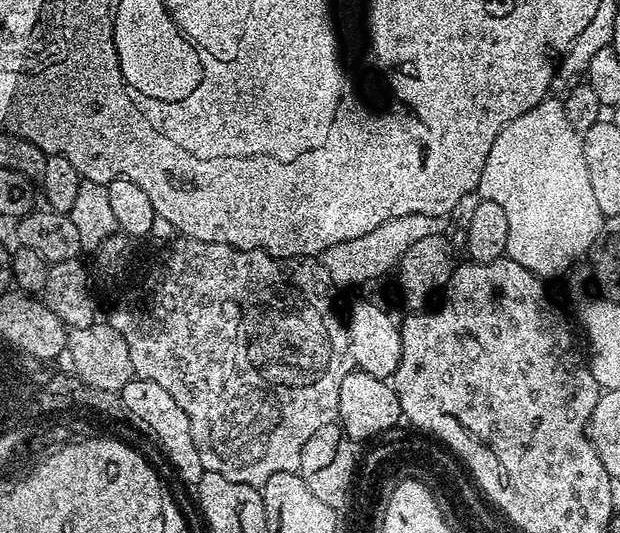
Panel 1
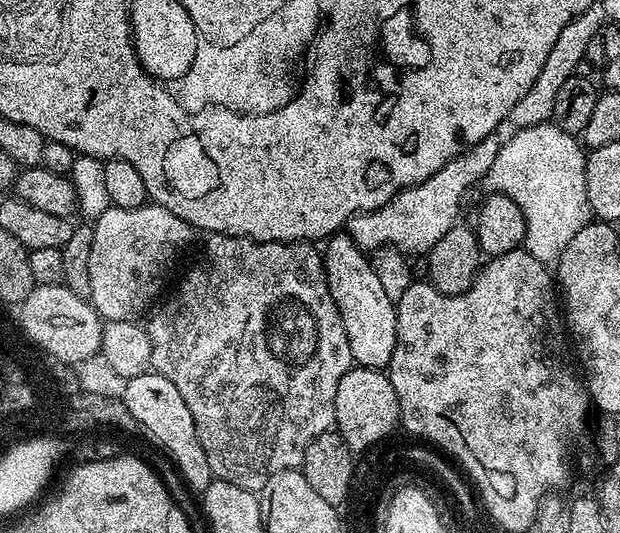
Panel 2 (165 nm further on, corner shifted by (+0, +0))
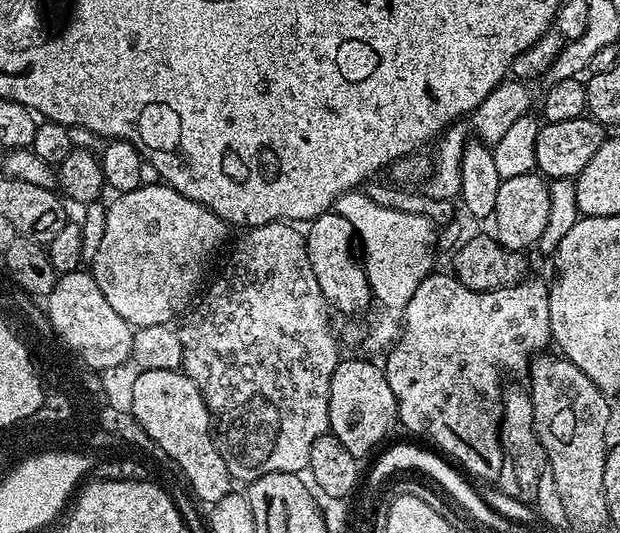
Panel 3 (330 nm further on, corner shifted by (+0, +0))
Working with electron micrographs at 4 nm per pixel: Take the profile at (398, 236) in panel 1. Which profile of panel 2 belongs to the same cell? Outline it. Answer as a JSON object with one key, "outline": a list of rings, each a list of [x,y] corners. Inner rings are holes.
{"outline":[[[493,134],[482,138],[482,142],[464,149],[464,153],[454,157],[433,176],[416,184],[412,188],[404,188],[396,193],[396,197],[386,202],[381,208],[372,212],[359,211],[351,216],[346,225],[346,234],[365,253],[372,254],[381,248],[395,248],[409,257],[423,257],[458,223],[456,215],[460,212],[460,203],[464,200],[468,188],[472,188],[483,181],[484,176],[494,166],[494,158],[498,158],[502,140]]]}

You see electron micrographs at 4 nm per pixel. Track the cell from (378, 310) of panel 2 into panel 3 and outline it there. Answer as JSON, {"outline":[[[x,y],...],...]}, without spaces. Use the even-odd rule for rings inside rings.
{"outline":[[[335,210],[323,212],[321,216],[311,221],[306,228],[310,266],[314,266],[314,274],[318,278],[318,286],[322,290],[325,300],[333,309],[338,308],[346,315],[364,312],[373,307],[374,297],[368,285],[368,275],[364,273],[364,265],[352,253],[354,248],[354,233],[350,222],[342,218]]]}

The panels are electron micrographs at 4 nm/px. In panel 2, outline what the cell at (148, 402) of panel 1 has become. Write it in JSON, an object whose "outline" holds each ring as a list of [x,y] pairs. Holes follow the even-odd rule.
{"outline":[[[149,370],[123,381],[122,387],[122,407],[133,416],[139,431],[144,431],[143,435],[175,464],[176,471],[193,493],[204,493],[212,485],[214,477],[206,462],[194,418],[190,418],[190,409],[182,399],[182,394],[178,394],[174,382],[169,382],[167,378],[162,378],[162,374]]]}

